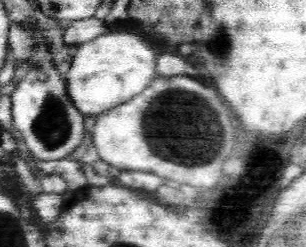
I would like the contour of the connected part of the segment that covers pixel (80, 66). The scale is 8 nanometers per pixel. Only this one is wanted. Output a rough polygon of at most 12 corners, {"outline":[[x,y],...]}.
{"outline":[[136,29],[78,51],[68,96],[95,119],[143,92],[156,51]]}

